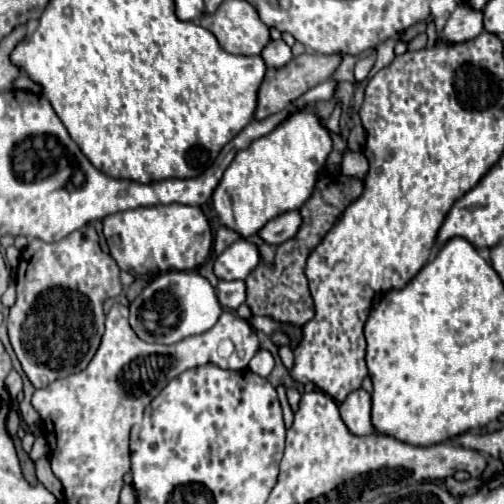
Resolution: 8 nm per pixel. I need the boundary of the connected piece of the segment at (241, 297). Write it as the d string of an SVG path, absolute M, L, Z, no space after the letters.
M219 280L217 284L217 298L225 308L235 310L245 302L245 282L243 280Z

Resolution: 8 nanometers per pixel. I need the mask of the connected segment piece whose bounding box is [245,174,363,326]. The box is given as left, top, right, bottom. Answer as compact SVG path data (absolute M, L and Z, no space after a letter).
M329 174L325 178L319 178L313 194L309 200L299 208L303 216L303 226L299 228L297 236L287 240L279 246L275 254L275 266L267 268L263 262L249 274L247 282L247 306L255 316L269 316L277 322L289 322L303 326L309 322L315 314L313 300L309 294L309 284L305 278L305 262L309 254L315 250L315 246L323 240L323 236L331 230L331 226L337 222L341 212L361 196L363 182L357 178L349 178L343 174Z

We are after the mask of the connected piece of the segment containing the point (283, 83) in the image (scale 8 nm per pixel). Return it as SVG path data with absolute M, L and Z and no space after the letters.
M305 52L281 68L267 68L265 80L259 88L255 118L263 120L271 114L277 114L281 110L289 108L291 102L297 100L301 94L305 94L309 88L329 80L333 76L333 72L337 70L337 66L341 64L341 60L343 60L343 56L323 56L323 54L315 54L315 52Z

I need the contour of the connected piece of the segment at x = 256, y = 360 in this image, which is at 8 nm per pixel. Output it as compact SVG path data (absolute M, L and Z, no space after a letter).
M259 350L249 362L249 370L263 376L263 378L267 378L273 370L273 364L275 364L275 360L273 360L271 352L269 350Z

